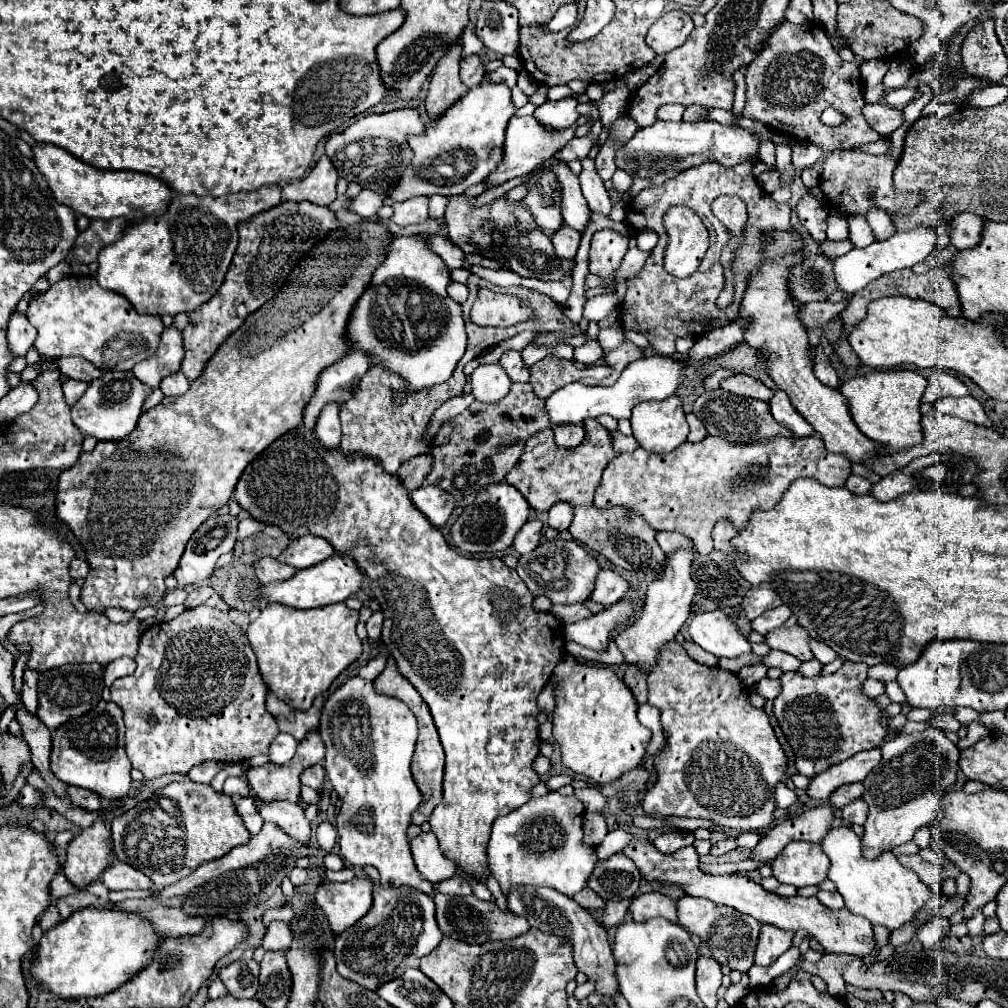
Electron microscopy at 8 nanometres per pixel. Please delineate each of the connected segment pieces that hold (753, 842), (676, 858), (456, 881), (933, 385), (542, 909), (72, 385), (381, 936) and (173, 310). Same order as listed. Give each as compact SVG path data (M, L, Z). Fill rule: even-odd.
M743 832L737 836L737 844L743 848L755 848L759 844L759 840L761 840L761 834L757 834L757 832Z
M635 838L623 852L625 852L625 856L633 858L639 872L647 880L679 884L679 886L685 888L685 892L689 896L701 896L701 898L713 900L717 904L731 906L731 908L735 908L743 914L753 916L761 924L773 924L773 926L777 926L781 930L789 930L789 932L805 930L823 946L825 952L855 954L859 958L865 958L865 956L871 956L873 950L877 948L873 926L871 926L869 920L851 914L847 908L829 910L817 898L801 898L801 896L783 898L783 896L777 896L773 892L763 890L757 882L753 882L751 878L747 878L747 875L740 873L730 875L705 874L705 872L699 870L699 855L693 846L685 846L685 848L677 850L675 854L663 854L651 842Z
M455 874L453 878L447 878L447 880L441 880L437 884L433 884L433 890L435 892L441 892L441 894L457 894L457 896L465 896L465 894L471 894L471 886L467 882L467 878L463 874Z
M933 372L927 378L927 390L923 394L923 402L935 404L939 398L945 396L965 396L967 386L949 372Z
M519 886L517 890L513 890L513 894L507 896L507 902L509 902L509 910L513 914L525 916L533 928L537 928L545 934L551 932L551 934L557 934L559 938L571 940L573 950L575 950L575 964L577 964L579 972L583 972L587 976L587 980L595 984L597 994L601 994L609 1002L613 1002L613 998L615 998L615 978L613 978L615 962L613 962L611 946L609 946L605 928L599 922L595 922L587 910L583 910L573 898L565 898L563 894L557 894L557 890L549 890L549 888L541 888L541 886L539 888Z
M67 380L67 382L63 384L65 402L67 402L69 406L73 406L73 404L75 404L75 402L81 398L81 394L85 394L87 386L89 386L89 384L85 384L85 382L79 382L79 380Z
M365 866L363 872L373 880L373 906L357 924L335 938L333 954L343 978L377 990L377 986L399 978L405 968L419 968L421 956L429 954L443 934L437 928L435 904L429 894L411 886L381 886L373 866Z
M265 184L255 192L237 192L219 198L195 194L177 196L165 214L147 216L133 224L121 240L101 250L97 258L97 282L101 288L125 296L139 314L177 316L191 312L211 300L221 288L239 242L237 224L279 202L281 186L277 184ZM177 252L181 252L181 266Z

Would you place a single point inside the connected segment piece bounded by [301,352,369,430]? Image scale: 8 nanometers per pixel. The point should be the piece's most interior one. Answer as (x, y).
(338, 383)

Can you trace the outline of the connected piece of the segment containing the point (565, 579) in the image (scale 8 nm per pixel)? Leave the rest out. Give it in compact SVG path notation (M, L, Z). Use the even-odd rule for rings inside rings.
M555 538L541 542L531 554L521 556L515 570L519 572L521 580L527 584L533 596L547 596L553 604L577 604L585 602L591 596L597 574L601 572L601 564L577 540Z

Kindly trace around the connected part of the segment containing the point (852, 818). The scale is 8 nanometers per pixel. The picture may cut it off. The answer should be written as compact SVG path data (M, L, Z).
M859 798L857 802L851 802L847 804L843 810L841 810L841 816L845 818L845 822L849 824L865 824L865 818L869 814L869 806L863 798Z

